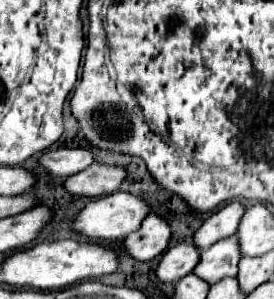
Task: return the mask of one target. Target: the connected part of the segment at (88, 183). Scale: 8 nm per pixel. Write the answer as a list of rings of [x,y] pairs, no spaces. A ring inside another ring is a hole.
[[[94,162],[86,170],[66,178],[66,190],[74,196],[106,196],[120,188],[124,182],[126,168],[114,164]]]

